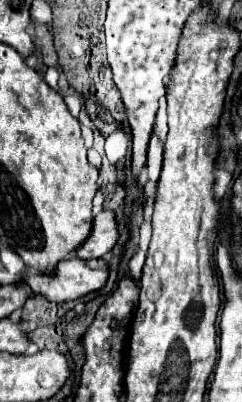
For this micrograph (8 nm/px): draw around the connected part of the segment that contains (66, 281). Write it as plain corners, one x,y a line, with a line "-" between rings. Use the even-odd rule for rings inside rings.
65,259
57,267
55,279
47,279
47,275
31,275
25,273
25,281
33,287
33,293
41,293
49,301
75,301
85,297
87,293
99,291
105,287
109,279
109,267
103,259

